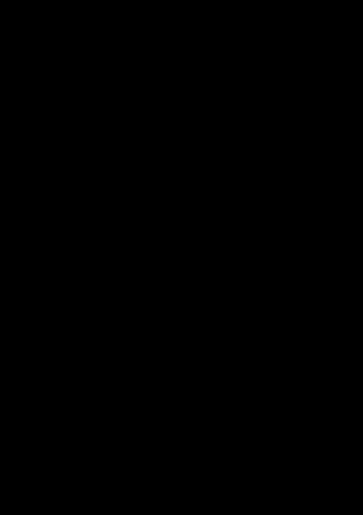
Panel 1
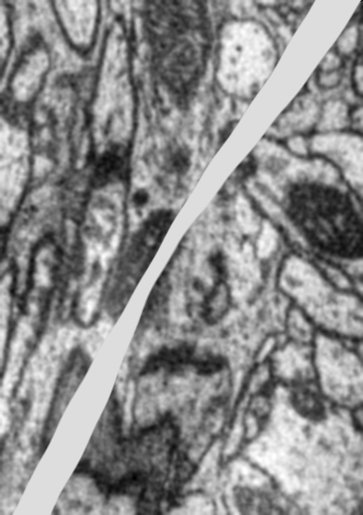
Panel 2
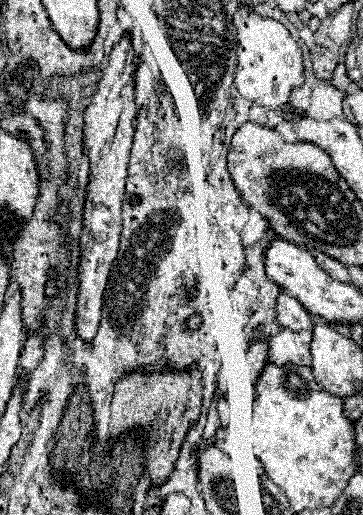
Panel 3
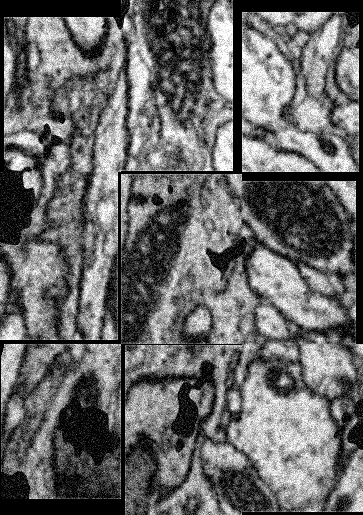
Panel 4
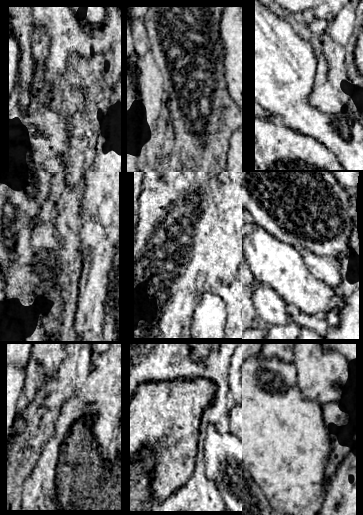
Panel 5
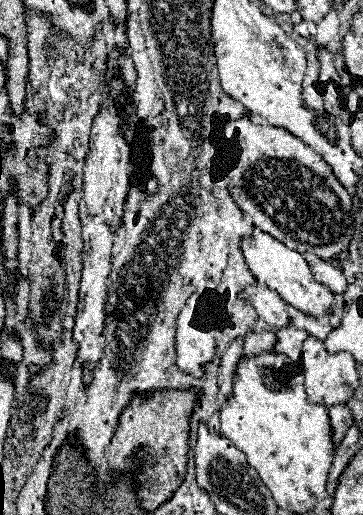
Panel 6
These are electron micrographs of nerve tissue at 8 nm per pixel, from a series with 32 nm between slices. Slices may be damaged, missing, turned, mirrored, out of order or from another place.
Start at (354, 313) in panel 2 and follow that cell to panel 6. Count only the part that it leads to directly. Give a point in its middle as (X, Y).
(284, 271)

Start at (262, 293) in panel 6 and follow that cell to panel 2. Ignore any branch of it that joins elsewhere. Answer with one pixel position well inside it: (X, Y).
(299, 327)

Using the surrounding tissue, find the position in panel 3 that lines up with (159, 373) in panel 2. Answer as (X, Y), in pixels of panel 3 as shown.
(138, 368)

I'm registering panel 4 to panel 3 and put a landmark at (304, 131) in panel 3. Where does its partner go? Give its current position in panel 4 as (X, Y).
(293, 145)

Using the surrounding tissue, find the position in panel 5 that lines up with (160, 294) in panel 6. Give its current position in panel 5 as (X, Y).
(172, 288)

